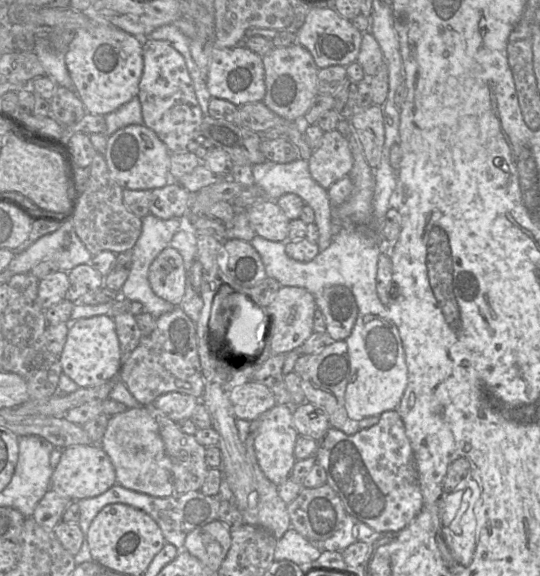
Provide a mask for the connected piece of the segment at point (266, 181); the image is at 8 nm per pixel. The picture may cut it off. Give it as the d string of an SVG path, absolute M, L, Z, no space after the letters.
M300 158L288 164L265 161L254 165L252 173L254 183L265 191L269 200L277 201L285 194L295 194L305 202L305 205L310 206L314 211L314 223L319 232L318 248L322 252L329 247L332 241L332 205L327 190L322 188L312 178L309 172L308 161Z

